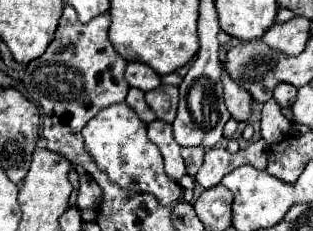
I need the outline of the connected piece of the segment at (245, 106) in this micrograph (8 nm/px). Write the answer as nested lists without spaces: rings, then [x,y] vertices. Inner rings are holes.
[[[223,71],[223,91],[225,91],[225,105],[231,117],[239,123],[245,123],[251,117],[251,97],[241,89],[231,77]]]

